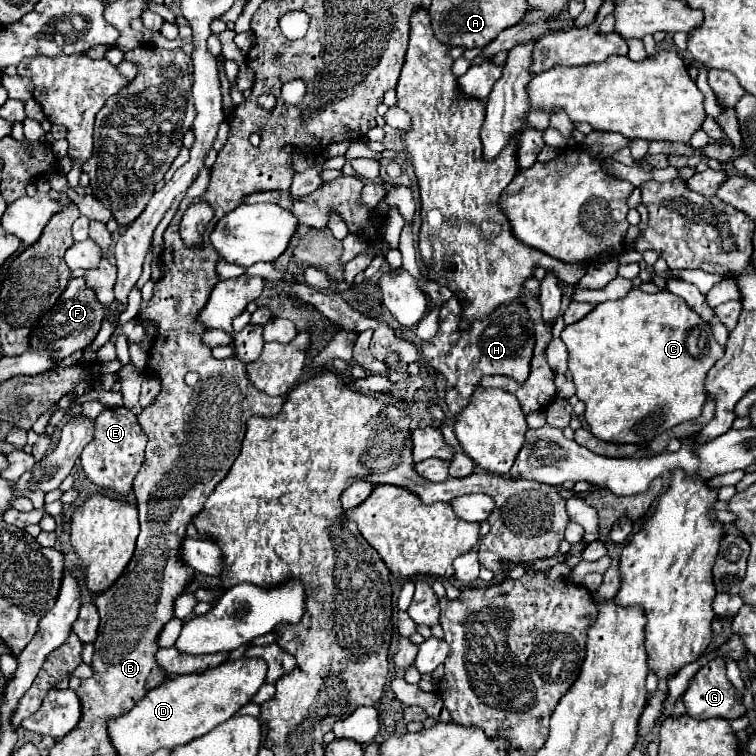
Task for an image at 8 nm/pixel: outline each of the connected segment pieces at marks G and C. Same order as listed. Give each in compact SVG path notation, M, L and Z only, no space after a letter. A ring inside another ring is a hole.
M715 658L703 666L683 694L683 704L691 718L727 718L735 720L745 714L741 692L725 674L725 660Z
M633 288L619 300L607 300L575 324L565 326L561 340L569 350L569 372L577 386L577 398L585 402L585 420L593 436L615 444L645 446L655 436L671 430L673 426L695 420L705 396L705 376L709 368L725 354L725 350L713 338L711 326L695 314L685 300L661 290L657 294L641 292Z

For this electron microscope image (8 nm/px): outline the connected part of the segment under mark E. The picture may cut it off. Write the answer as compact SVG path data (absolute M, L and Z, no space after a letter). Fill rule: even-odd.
M125 406L103 408L103 412L95 420L93 440L81 452L81 466L91 482L103 488L113 488L115 492L127 494L131 490L133 478L137 476L143 460L145 460L147 436L141 430L137 416Z

